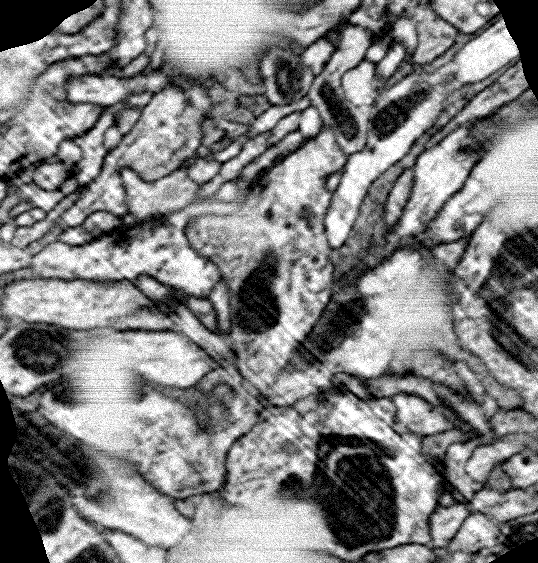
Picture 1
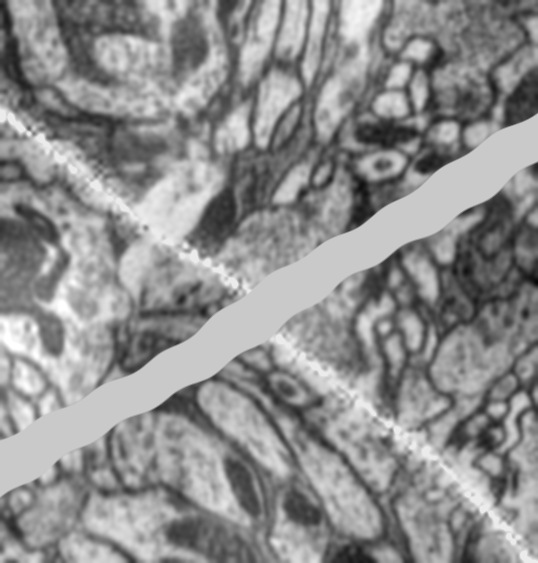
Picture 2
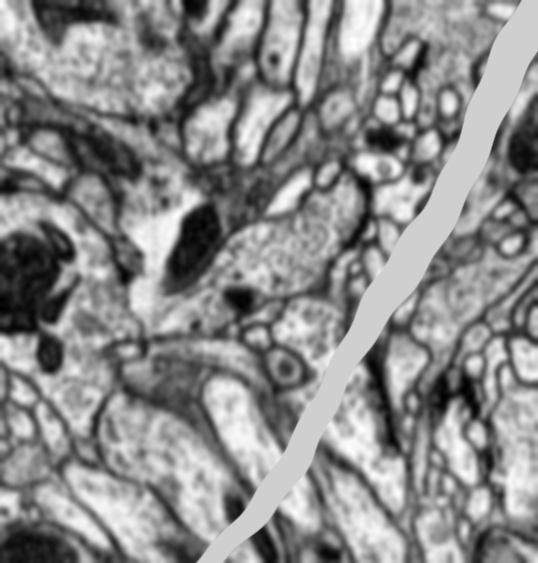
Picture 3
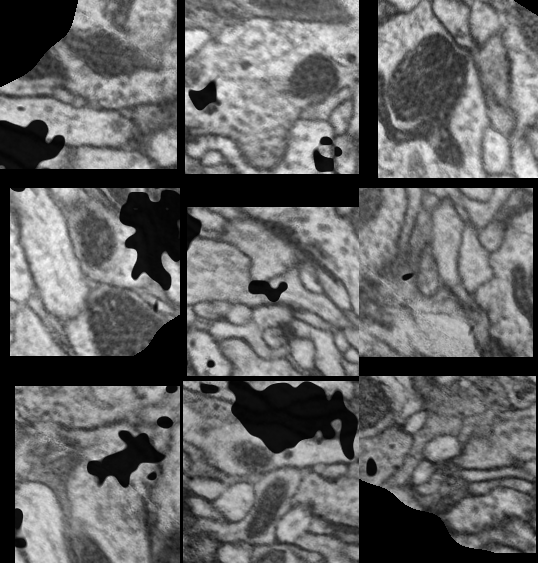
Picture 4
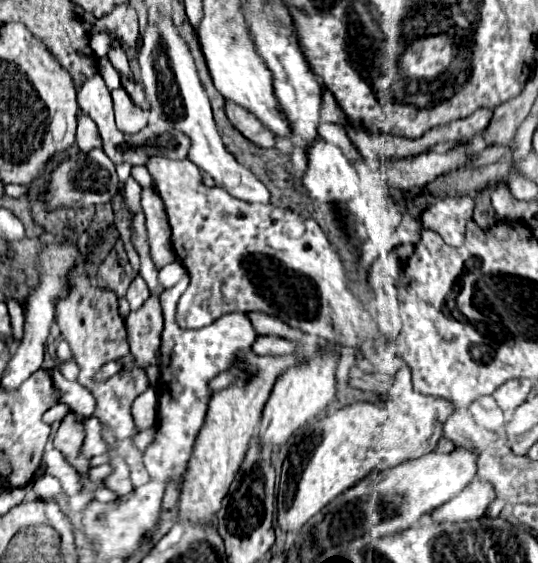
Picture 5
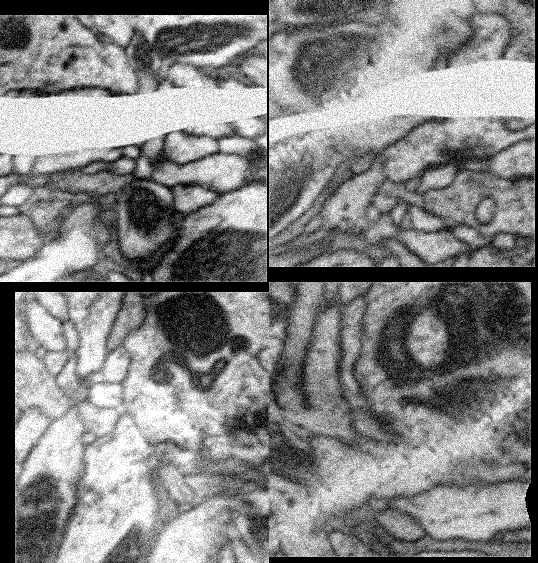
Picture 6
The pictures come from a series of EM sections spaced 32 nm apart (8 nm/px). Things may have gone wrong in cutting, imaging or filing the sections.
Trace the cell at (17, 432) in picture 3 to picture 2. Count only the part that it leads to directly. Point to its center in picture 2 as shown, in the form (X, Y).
(21, 412)

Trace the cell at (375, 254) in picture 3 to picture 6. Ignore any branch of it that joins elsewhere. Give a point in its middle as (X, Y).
(14, 196)

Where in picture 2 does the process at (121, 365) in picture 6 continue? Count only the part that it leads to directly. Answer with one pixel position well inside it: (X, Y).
(24, 379)

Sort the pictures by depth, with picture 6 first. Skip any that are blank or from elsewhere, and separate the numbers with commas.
6, 5, 1, 4, 2, 3

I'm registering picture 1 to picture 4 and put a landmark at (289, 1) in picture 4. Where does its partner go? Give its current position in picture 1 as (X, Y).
(333, 328)

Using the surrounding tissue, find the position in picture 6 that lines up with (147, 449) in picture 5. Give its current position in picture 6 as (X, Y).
(407, 178)

